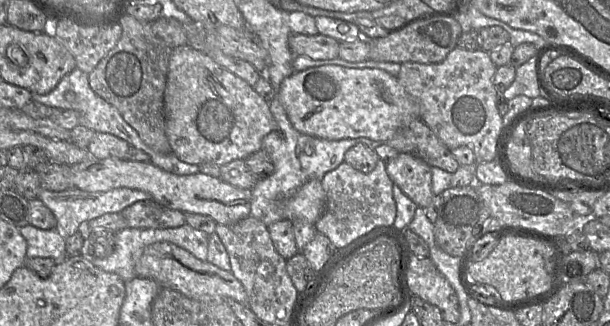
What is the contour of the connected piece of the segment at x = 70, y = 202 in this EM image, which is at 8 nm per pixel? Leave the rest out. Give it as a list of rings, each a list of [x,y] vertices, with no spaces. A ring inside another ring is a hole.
[[[77,188],[64,191],[42,190],[38,196],[57,219],[57,228],[64,237],[80,231],[80,225],[107,213],[120,213],[135,202],[151,199],[150,194],[131,188],[116,188],[106,192],[87,192]]]

